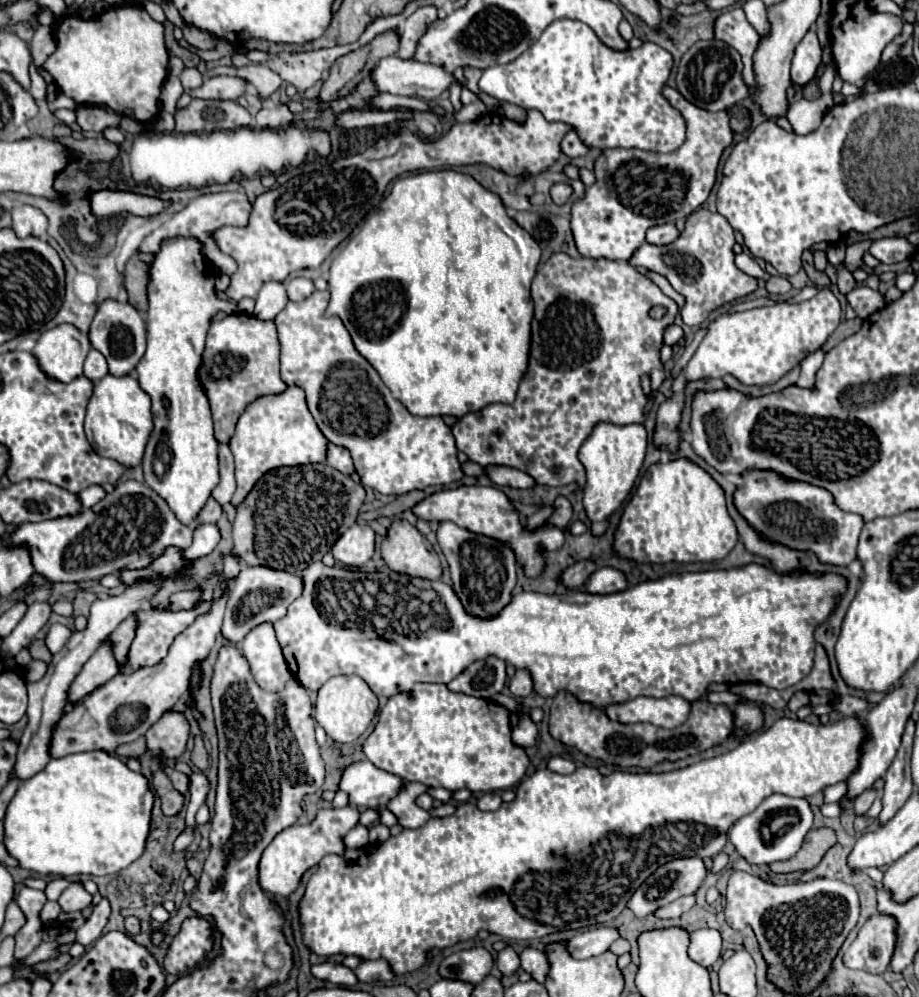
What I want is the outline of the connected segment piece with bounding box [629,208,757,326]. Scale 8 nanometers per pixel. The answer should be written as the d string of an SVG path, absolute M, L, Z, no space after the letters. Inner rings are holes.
M699 208L687 218L685 230L681 232L675 244L655 246L643 242L639 250L635 250L635 254L631 256L629 264L665 276L671 282L671 286L685 296L685 306L681 308L683 322L687 326L701 326L709 318L709 314L719 306L757 290L757 280L753 276L747 276L735 266L733 246L735 246L735 232L727 222L727 218L723 218L719 212L709 212L707 208ZM673 252L679 252L677 266L673 264L669 266L669 262L665 262Z

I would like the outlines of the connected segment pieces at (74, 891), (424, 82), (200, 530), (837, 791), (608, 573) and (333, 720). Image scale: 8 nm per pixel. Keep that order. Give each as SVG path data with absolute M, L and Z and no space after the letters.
M69 884L67 890L57 900L63 912L81 912L85 906L91 904L91 894L83 888L83 884Z
M399 56L383 58L377 64L377 68L373 70L373 78L381 92L399 94L399 96L417 96L423 100L435 100L437 96L441 96L441 92L445 92L455 82L455 76L451 72L443 70L441 66L415 62L415 60L401 60Z
M199 524L197 528L193 528L193 544L183 552L185 566L191 566L197 560L209 556L217 548L219 540L221 540L221 532L217 524Z
M845 782L831 784L831 786L827 786L827 788L823 790L823 802L825 802L825 804L829 804L829 802L837 802L845 792L847 792Z
M599 568L587 580L587 592L591 594L613 594L627 588L625 574L615 568Z
M333 676L321 686L317 694L315 720L327 732L329 738L333 738L339 744L349 744L355 742L369 728L377 710L379 710L377 696L371 692L365 680L361 680L359 676Z

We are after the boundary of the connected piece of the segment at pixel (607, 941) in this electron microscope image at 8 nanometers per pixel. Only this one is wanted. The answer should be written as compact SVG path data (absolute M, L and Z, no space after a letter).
M599 926L595 930L583 930L577 936L569 938L565 942L567 952L571 956L575 956L577 960L583 958L591 958L591 956L599 956L603 952L609 950L609 946L619 938L617 928L611 926Z

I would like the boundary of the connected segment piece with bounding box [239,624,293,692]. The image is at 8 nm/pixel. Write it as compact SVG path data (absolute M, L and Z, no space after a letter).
M261 624L253 628L239 644L239 648L243 650L243 656L251 666L255 682L263 690L279 692L293 678L275 638L273 624Z

